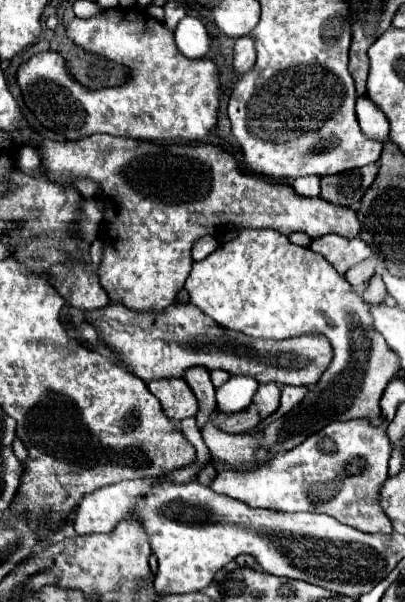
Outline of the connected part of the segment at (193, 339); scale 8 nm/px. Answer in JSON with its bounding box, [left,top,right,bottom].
[86,304,332,386]

